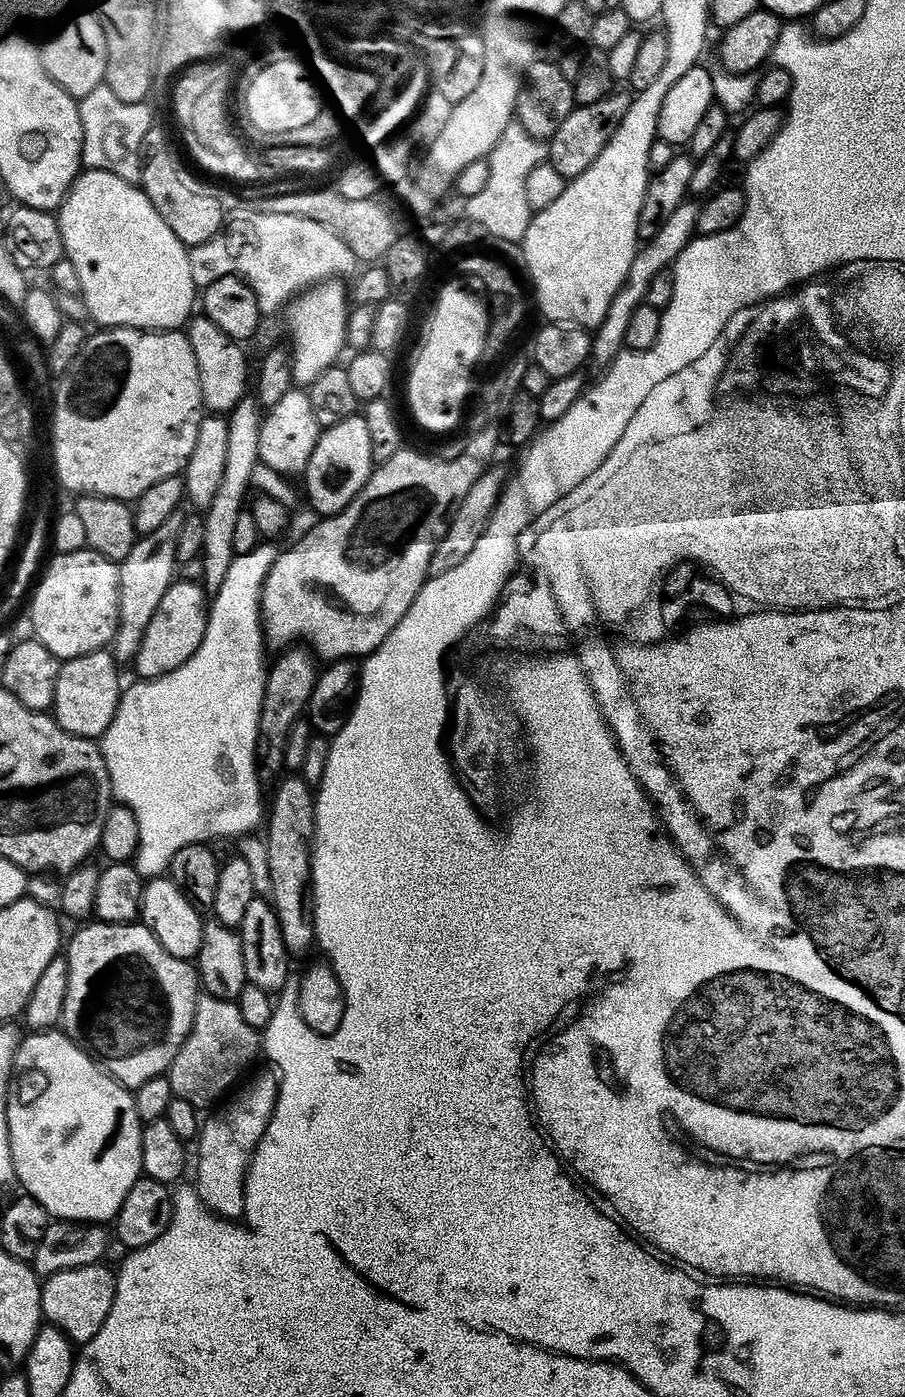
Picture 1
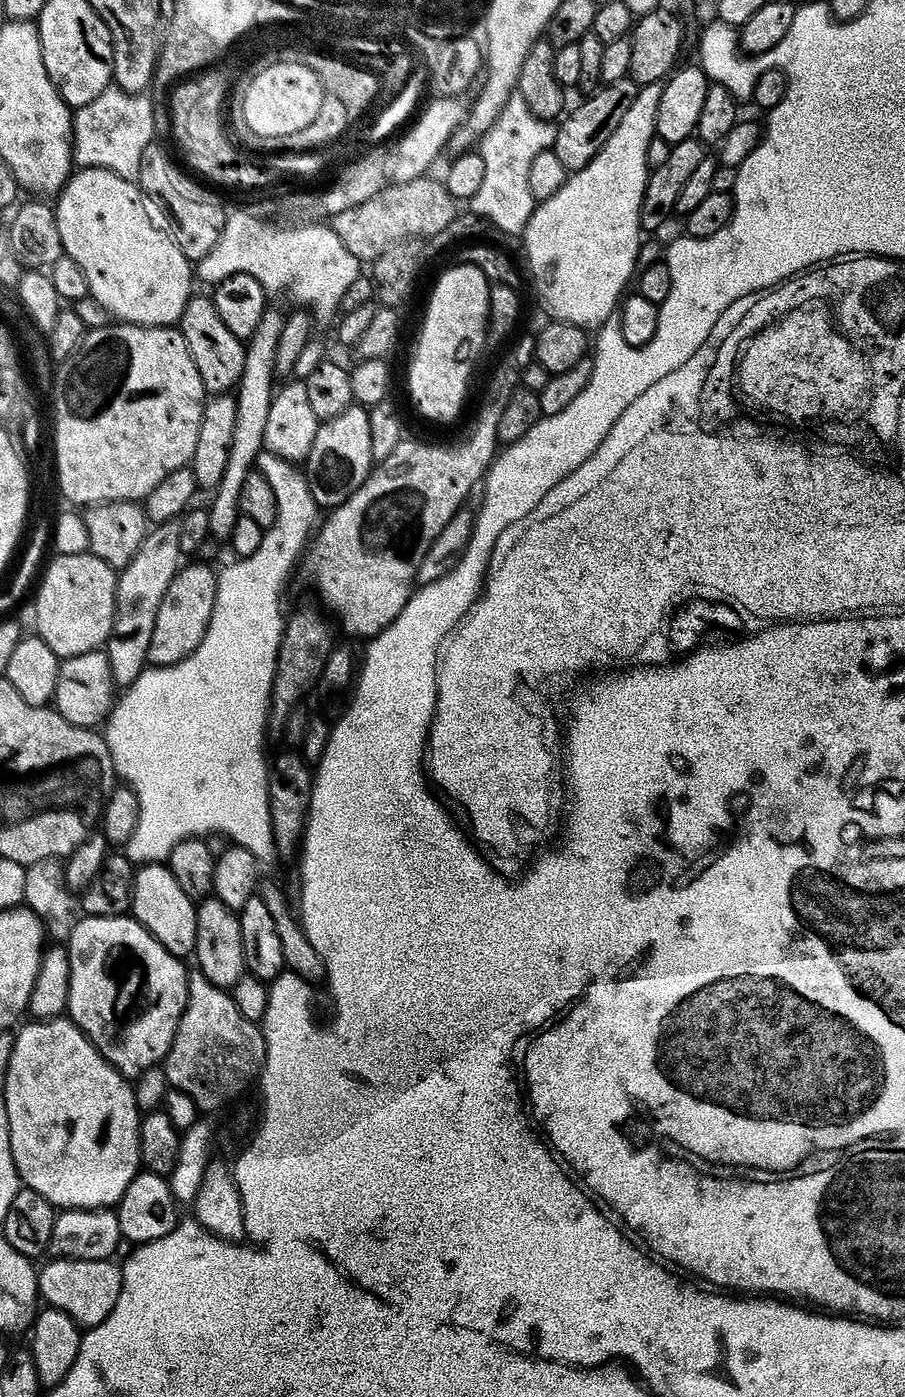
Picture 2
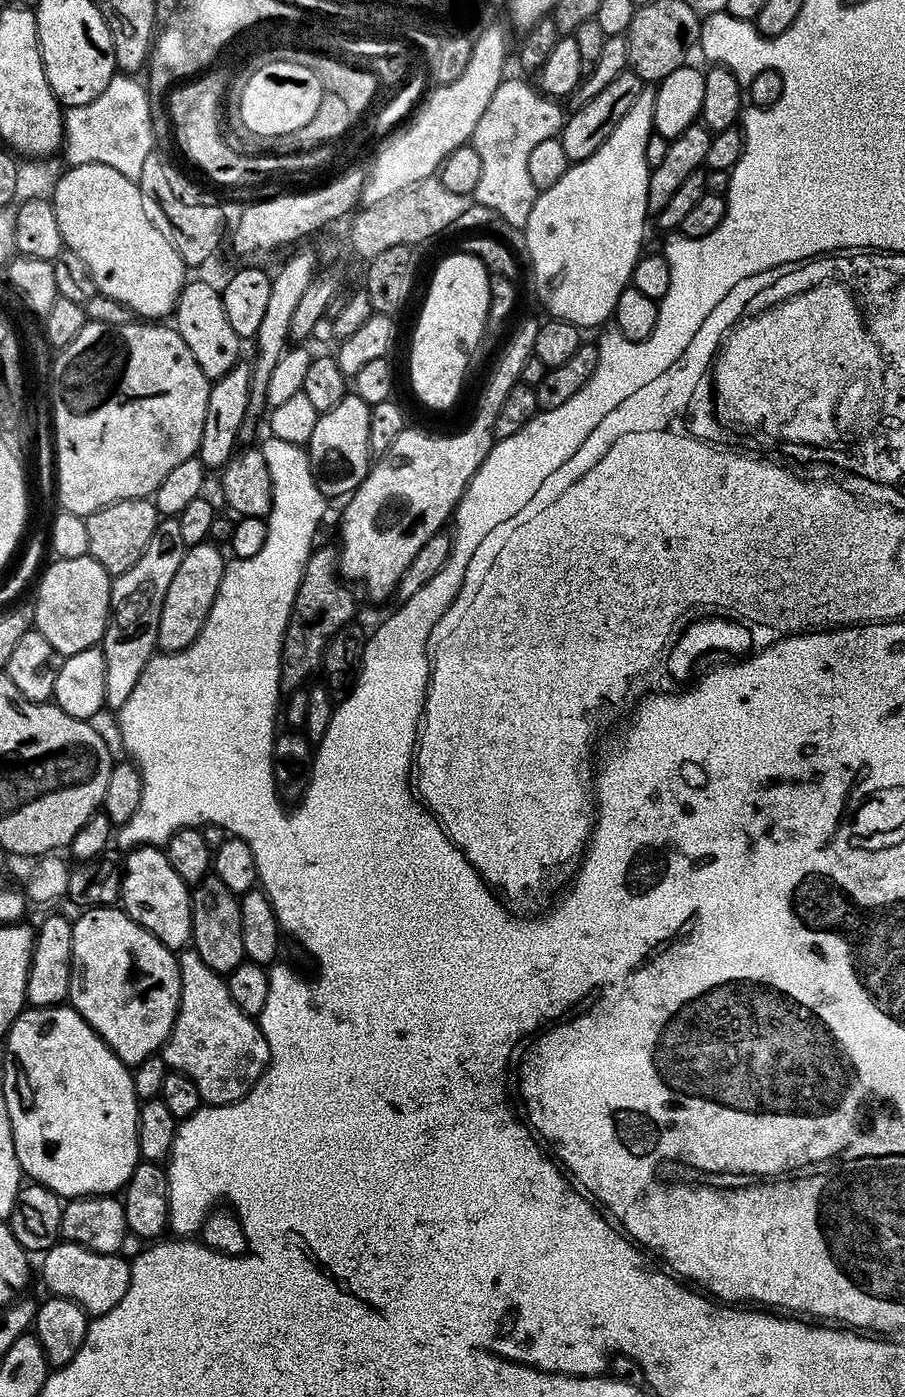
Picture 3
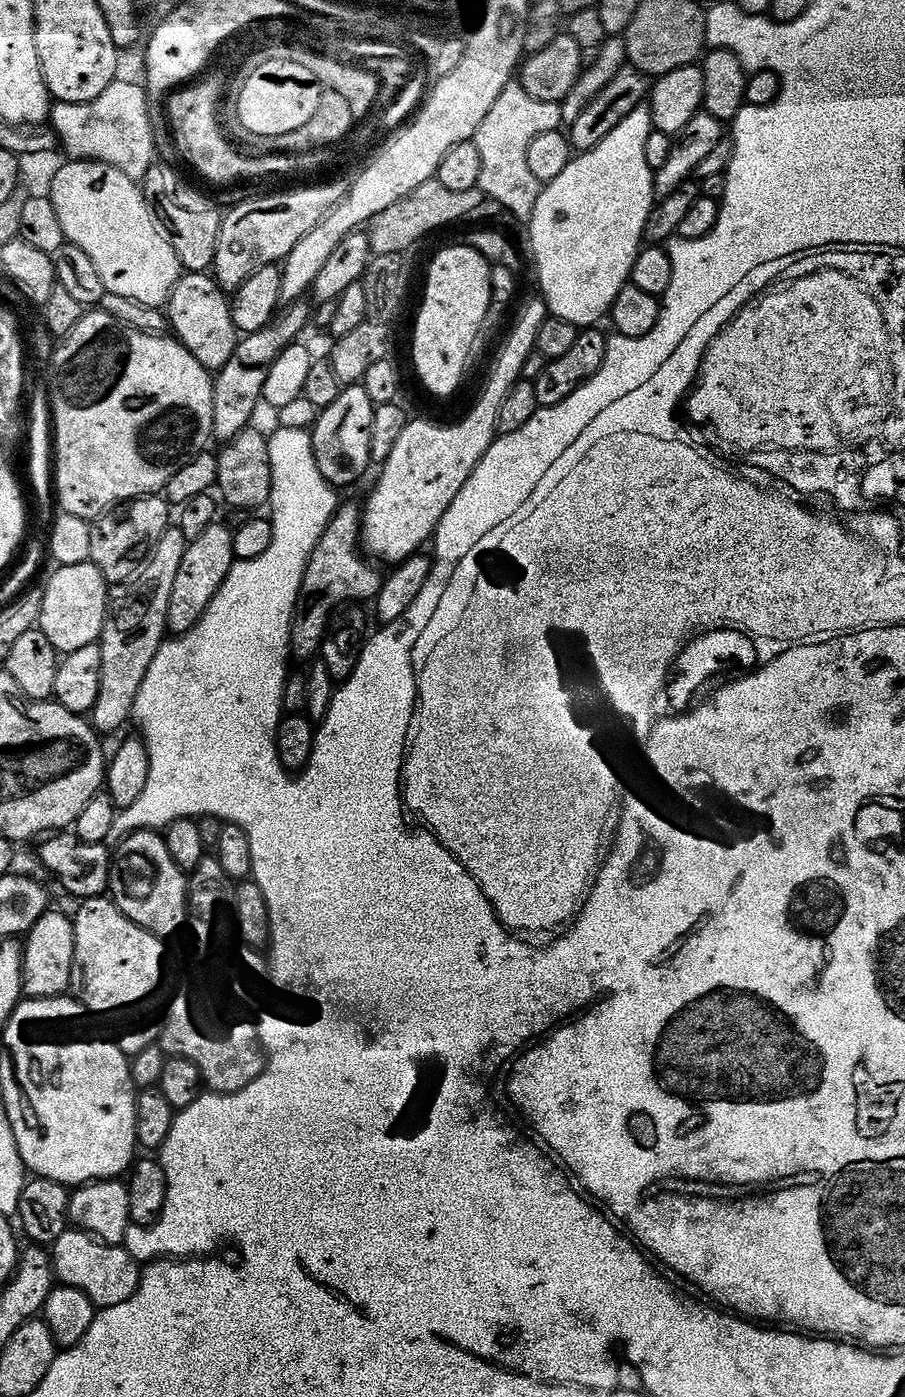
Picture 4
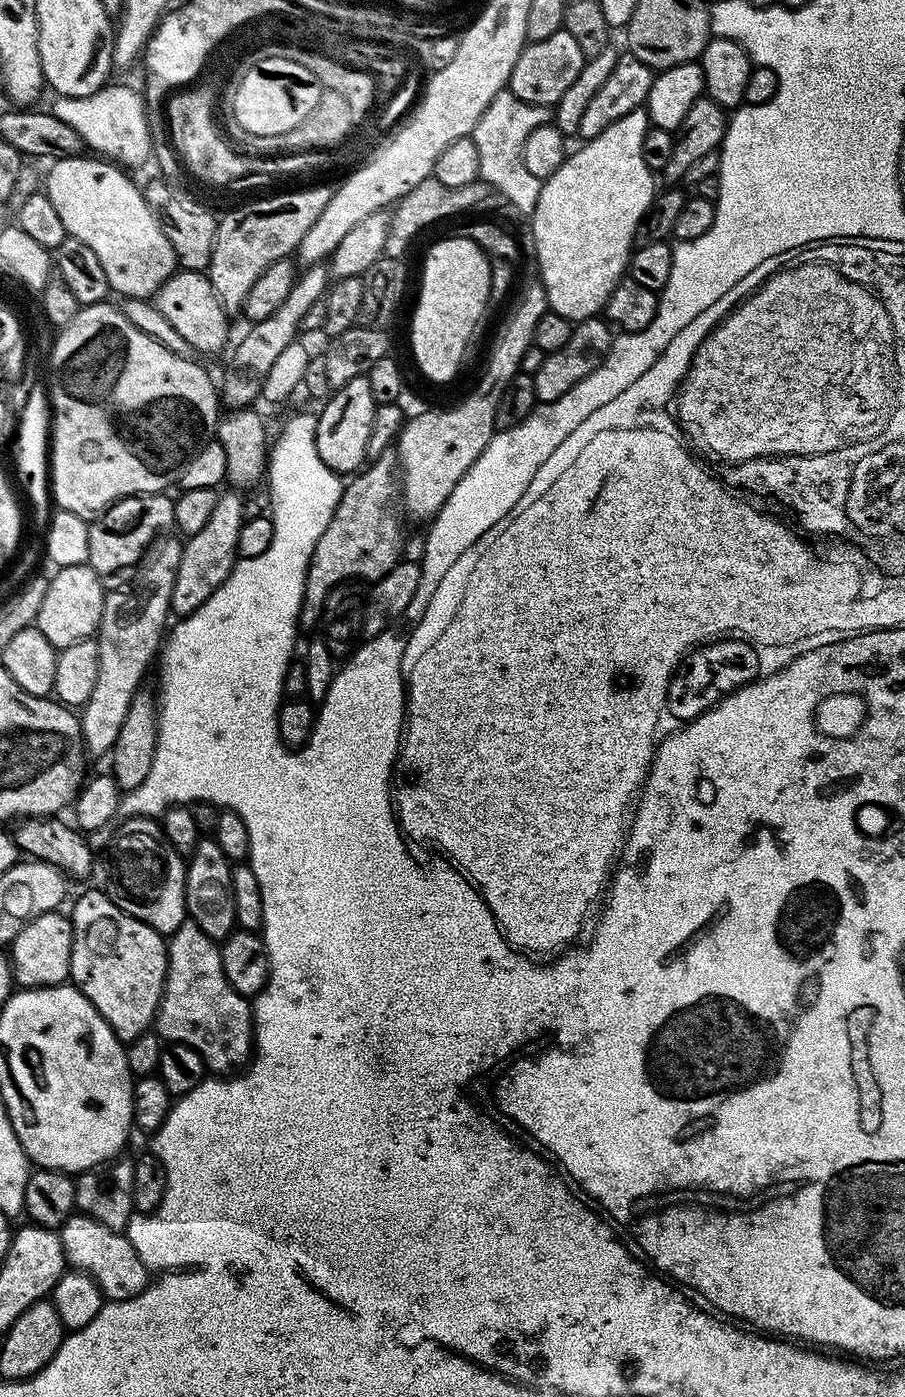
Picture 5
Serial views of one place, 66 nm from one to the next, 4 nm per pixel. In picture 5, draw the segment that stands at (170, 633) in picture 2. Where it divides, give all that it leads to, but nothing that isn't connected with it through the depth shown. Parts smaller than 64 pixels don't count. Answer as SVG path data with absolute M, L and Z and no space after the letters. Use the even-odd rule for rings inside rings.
M236 490L225 491L218 498L218 506L210 513L206 526L198 530L198 534L187 537L183 541L182 558L178 562L178 574L174 578L174 590L170 590L170 612L173 617L183 618L194 614L198 606L202 606L226 582L232 567L238 559L238 530L242 530L246 519L244 504L240 501L241 493Z

